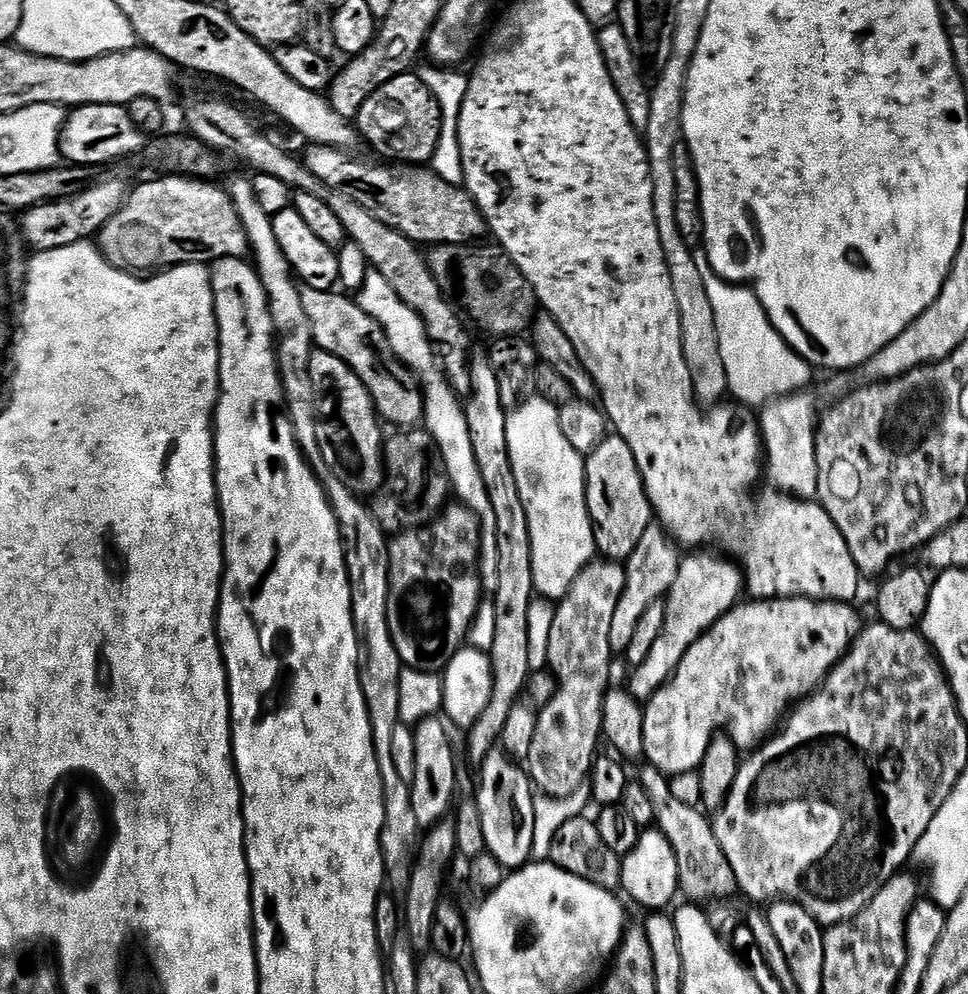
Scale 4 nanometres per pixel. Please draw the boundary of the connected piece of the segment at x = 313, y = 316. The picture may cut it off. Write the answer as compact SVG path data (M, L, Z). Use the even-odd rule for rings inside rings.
M301 287L300 293L302 306L310 318L315 347L342 358L342 362L346 362L346 366L350 366L358 374L358 378L362 378L376 407L377 417L384 422L389 420L396 424L392 426L400 430L419 425L424 418L424 390L420 387L416 374L397 360L382 326L378 326L378 322L374 322L370 314L363 312L355 299L339 291L323 292Z

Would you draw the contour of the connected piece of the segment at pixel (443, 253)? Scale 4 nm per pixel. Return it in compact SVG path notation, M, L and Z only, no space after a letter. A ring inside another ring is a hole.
M492 242L437 244L426 259L445 296L457 305L464 304L467 319L472 319L488 338L524 336L531 329L538 315L536 295L522 270L518 270L503 248Z

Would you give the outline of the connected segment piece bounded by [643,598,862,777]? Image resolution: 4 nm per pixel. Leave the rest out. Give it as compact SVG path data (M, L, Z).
M777 598L775 600L756 600L755 602L741 602L736 607L726 613L710 629L701 636L690 650L686 650L686 658L678 666L678 670L672 676L664 687L659 688L651 698L643 705L644 722L645 722L645 748L644 756L647 763L657 768L669 777L674 777L683 772L696 772L699 769L703 759L706 758L707 748L710 746L712 739L721 731L720 728L725 724L727 735L731 737L733 743L740 750L755 750L777 731L778 725L787 717L790 709L797 702L804 699L819 685L820 681L832 671L832 668L848 652L849 646L852 645L853 639L860 635L862 623L860 616L852 609L853 605L848 602L838 600L810 600L807 598Z

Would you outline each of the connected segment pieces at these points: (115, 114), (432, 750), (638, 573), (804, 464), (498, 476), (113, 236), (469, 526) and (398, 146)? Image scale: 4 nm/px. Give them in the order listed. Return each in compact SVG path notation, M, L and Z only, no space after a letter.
M83 104L81 108L73 108L67 113L64 121L64 128L60 131L60 155L69 165L72 166L93 166L92 164L108 164L111 160L124 160L135 152L143 153L146 148L146 134L138 125L134 124L134 118L128 113L127 107L122 104Z
M440 718L421 720L414 728L416 761L414 762L414 778L410 782L412 789L410 806L414 806L414 818L418 818L420 827L424 830L441 823L453 811L454 801L457 799L458 766L456 766L456 756L452 753L452 740L448 737L447 730L449 731L445 721Z
M654 522L648 527L646 534L642 534L642 542L634 546L634 554L630 554L626 561L626 588L622 590L622 598L618 598L618 606L614 609L614 619L610 625L610 646L613 653L627 653L630 638L634 638L642 614L646 614L646 606L661 603L667 596L670 586L674 586L681 559L681 549L659 523Z
M836 374L825 384L817 383L789 396L780 396L772 403L763 405L759 413L760 439L764 446L762 472L772 483L771 487L781 494L808 502L818 490L818 458L816 457L816 430L822 410L835 404L849 391L847 375Z
M473 355L469 361L471 370L471 390L465 401L467 414L467 429L470 430L471 446L474 447L475 461L478 462L481 485L484 484L486 494L494 516L494 540L496 542L496 592L494 594L494 628L492 630L492 642L488 646L491 658L492 677L494 678L494 690L490 694L490 703L482 714L478 714L478 722L467 729L468 756L480 766L493 750L500 744L500 735L505 729L506 718L516 703L521 701L520 696L532 669L529 666L529 606L532 604L535 593L532 568L532 547L530 546L529 520L526 518L525 504L521 500L521 492L518 490L517 479L509 456L509 442L506 438L506 426L508 425L508 410L502 406L499 393L497 374L494 373L489 357Z
M164 174L161 177L161 180L146 181L137 192L136 189L129 191L128 199L124 201L124 205L118 210L118 214L114 214L114 218L110 218L110 222L104 227L103 232L99 233L99 247L115 268L120 268L124 272L133 274L155 274L165 268L172 268L176 264L211 265L213 262L227 256L230 258L244 258L249 255L250 249L248 247L248 239L246 238L246 230L238 218L238 210L234 210L234 202L228 197L227 191L223 187L219 188L216 182L209 182L204 178L193 178L179 174Z
M452 504L443 512L444 509L424 528L401 531L388 545L388 565L390 566L388 621L390 622L390 634L394 638L394 646L398 646L400 661L404 663L405 669L435 674L448 667L454 654L459 652L467 641L464 639L467 638L468 631L471 630L472 623L476 620L476 611L480 608L480 576L476 573L476 567L480 564L480 520L464 504Z
M405 74L374 90L374 94L366 98L354 123L360 130L363 143L377 148L384 155L381 157L391 158L408 166L424 166L431 161L438 146L442 114L434 94L430 94L428 87L420 81L419 75Z

